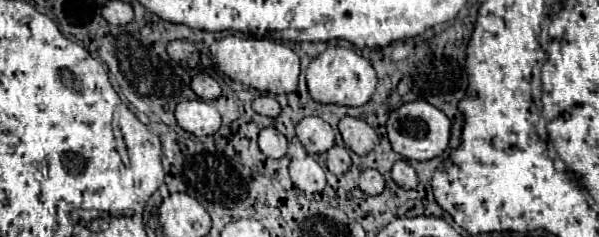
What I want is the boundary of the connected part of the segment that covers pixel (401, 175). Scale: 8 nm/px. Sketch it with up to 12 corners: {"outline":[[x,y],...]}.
{"outline":[[405,160],[393,164],[391,178],[401,188],[419,184],[417,172]]}

